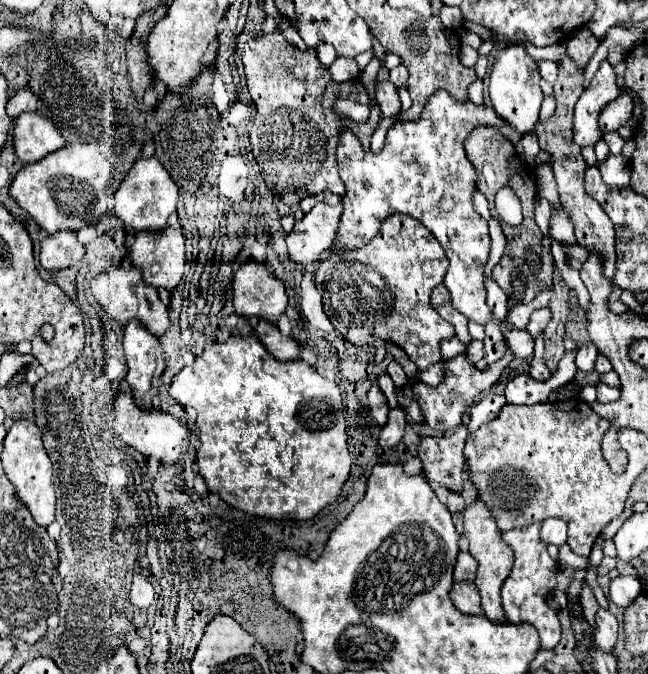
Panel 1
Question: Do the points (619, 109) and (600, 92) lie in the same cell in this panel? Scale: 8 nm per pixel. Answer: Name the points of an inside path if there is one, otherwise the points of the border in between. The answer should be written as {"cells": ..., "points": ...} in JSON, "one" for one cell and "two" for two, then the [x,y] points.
{"cells":"two","points":[[603,135],[598,124],[600,112],[608,104],[617,100],[618,96],[623,93]]}

